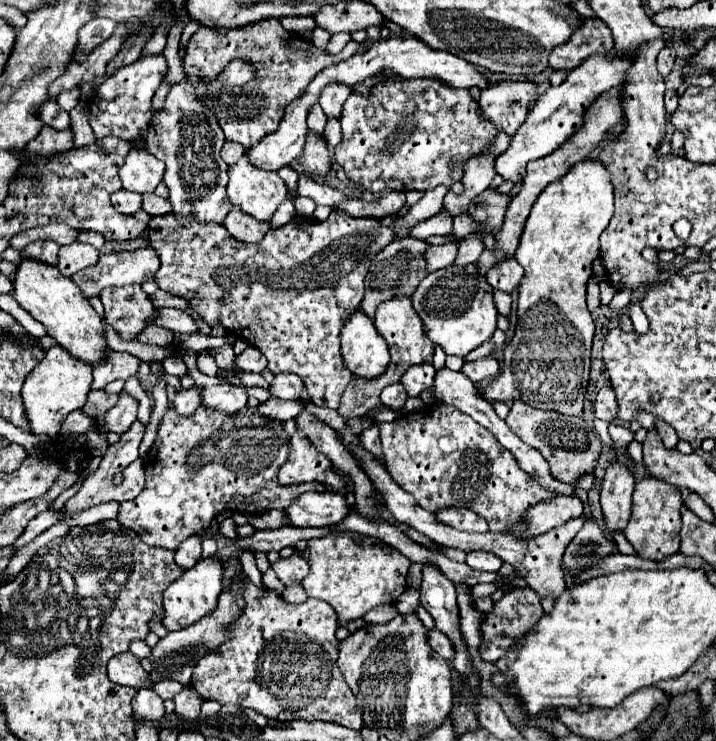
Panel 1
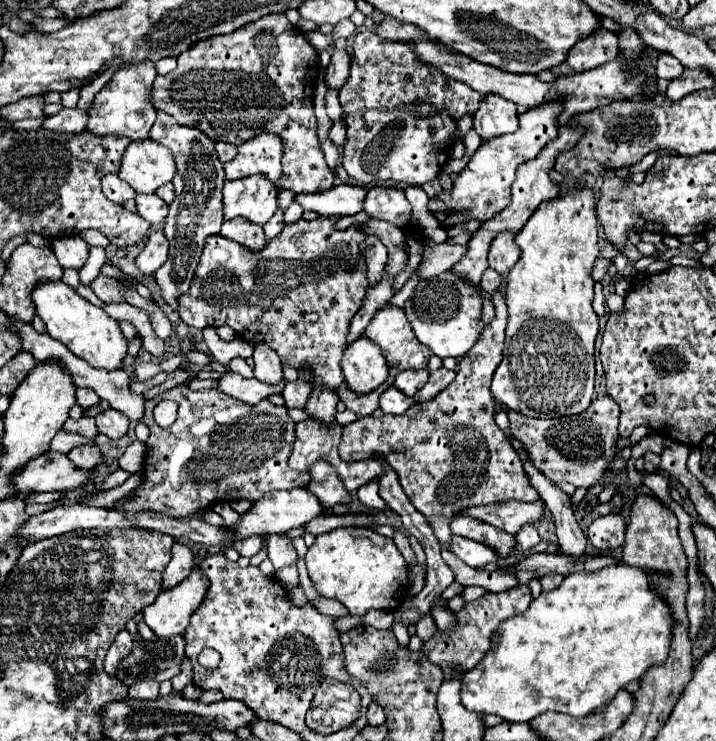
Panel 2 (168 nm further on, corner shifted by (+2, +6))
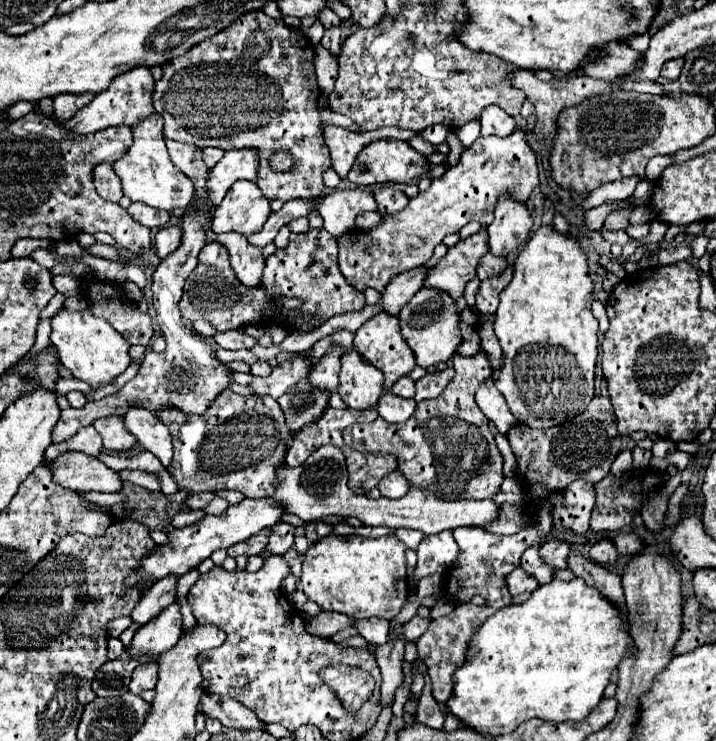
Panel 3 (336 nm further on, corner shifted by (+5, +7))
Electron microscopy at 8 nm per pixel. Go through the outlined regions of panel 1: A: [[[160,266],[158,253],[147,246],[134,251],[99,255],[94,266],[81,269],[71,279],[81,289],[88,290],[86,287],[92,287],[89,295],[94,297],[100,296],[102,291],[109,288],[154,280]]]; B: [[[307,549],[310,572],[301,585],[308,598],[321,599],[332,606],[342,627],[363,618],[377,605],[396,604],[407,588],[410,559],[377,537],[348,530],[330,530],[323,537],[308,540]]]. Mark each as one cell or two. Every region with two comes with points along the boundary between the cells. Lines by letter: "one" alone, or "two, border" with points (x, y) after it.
A: one
B: one

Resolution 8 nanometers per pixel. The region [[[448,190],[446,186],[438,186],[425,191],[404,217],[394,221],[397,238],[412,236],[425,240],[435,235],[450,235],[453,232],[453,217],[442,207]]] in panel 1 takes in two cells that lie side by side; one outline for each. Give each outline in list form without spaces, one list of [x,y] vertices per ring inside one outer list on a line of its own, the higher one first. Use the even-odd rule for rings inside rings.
[[[438,186],[435,189],[425,191],[423,197],[415,205],[410,206],[410,210],[404,217],[397,218],[394,221],[393,227],[397,230],[397,238],[409,236],[409,229],[415,223],[421,223],[422,220],[438,214],[443,208],[444,195],[447,194],[448,190],[449,188],[446,188],[446,186]]]
[[[442,208],[438,214],[410,227],[409,236],[425,240],[435,235],[450,235],[453,232],[452,219],[453,217],[449,215],[448,211]]]

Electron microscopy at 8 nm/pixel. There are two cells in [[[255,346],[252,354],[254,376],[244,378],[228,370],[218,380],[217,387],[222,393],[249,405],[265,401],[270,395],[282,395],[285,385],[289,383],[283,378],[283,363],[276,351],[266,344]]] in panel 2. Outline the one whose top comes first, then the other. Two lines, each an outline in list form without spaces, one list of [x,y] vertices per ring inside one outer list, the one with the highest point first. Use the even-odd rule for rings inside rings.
[[[256,344],[255,346],[252,354],[252,358],[254,358],[253,377],[259,381],[269,382],[269,385],[280,382],[283,378],[283,363],[276,351],[266,344]]]
[[[228,370],[218,380],[217,389],[246,404],[256,405],[259,401],[268,399],[270,395],[282,395],[287,383],[289,382],[282,378],[280,382],[269,385],[269,382],[259,381],[256,377],[244,378]]]

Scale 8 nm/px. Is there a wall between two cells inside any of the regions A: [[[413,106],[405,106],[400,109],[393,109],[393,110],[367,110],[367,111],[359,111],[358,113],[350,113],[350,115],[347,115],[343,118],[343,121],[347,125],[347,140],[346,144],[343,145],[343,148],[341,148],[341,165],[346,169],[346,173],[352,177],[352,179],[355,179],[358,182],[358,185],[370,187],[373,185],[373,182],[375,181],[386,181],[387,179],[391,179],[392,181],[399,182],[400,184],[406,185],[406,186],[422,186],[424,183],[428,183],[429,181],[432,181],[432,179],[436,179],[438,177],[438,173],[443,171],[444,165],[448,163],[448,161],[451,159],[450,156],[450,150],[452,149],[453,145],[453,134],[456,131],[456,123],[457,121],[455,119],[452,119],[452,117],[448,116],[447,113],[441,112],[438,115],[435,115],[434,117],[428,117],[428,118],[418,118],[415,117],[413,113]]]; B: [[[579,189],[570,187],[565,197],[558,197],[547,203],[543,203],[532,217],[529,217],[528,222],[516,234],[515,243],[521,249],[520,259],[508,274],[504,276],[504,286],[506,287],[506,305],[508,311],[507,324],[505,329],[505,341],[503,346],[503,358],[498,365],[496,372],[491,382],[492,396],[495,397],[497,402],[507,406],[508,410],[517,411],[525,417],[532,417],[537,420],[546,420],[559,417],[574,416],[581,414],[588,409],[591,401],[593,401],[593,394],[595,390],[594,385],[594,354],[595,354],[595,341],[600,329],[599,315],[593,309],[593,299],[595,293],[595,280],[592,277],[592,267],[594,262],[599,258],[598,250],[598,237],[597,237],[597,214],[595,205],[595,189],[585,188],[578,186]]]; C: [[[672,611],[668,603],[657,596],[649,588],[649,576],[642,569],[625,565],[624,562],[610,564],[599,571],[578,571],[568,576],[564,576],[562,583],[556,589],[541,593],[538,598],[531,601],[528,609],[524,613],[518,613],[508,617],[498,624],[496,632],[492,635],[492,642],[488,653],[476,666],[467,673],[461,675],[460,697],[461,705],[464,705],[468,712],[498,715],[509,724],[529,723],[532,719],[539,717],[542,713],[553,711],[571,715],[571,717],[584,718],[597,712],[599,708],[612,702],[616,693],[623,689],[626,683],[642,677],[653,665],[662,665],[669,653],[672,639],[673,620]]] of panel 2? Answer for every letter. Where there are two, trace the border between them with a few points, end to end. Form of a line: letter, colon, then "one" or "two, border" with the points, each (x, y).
A: one
B: one
C: one

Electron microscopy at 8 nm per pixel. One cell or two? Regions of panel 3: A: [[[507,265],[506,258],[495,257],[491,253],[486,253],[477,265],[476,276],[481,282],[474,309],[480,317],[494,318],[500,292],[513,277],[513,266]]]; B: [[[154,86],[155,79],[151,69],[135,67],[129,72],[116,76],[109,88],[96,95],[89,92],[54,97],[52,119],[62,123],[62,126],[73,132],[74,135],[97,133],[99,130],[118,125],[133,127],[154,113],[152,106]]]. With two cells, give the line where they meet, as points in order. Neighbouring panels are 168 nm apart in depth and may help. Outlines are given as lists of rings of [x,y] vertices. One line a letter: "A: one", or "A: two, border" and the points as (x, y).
A: two, border (508, 267), (498, 275), (481, 281)
B: two, border (94, 95), (86, 104), (62, 123)

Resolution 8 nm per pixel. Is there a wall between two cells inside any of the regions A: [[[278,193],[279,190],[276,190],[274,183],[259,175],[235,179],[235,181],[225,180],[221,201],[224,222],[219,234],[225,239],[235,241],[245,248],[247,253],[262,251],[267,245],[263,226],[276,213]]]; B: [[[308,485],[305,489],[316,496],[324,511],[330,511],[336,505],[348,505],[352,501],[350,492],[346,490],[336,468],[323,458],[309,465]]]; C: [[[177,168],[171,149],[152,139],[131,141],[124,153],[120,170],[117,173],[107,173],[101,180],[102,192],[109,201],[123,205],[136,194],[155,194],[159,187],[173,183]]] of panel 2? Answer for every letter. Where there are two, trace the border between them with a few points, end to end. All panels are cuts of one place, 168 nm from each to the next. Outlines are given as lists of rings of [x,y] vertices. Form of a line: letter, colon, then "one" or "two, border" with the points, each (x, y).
A: two, border (224, 222), (235, 217), (243, 217), (250, 223), (262, 226)
B: one
C: two, border (118, 174), (126, 183), (136, 193)

